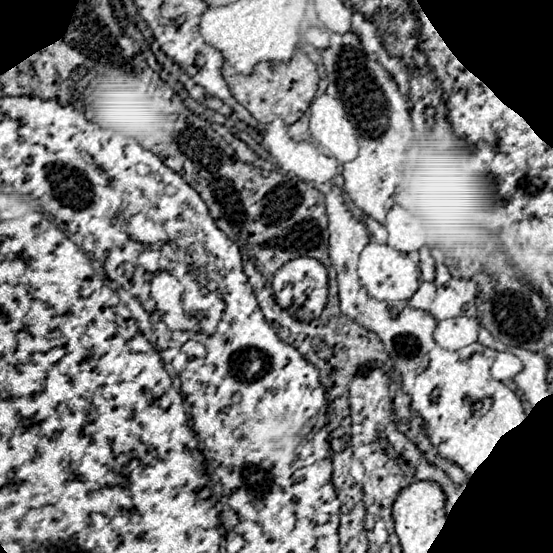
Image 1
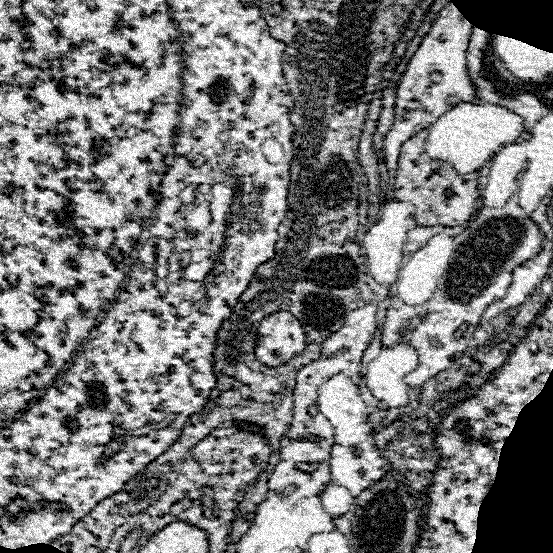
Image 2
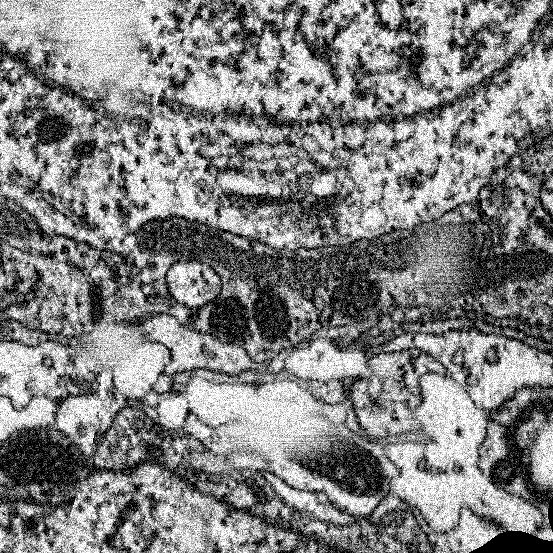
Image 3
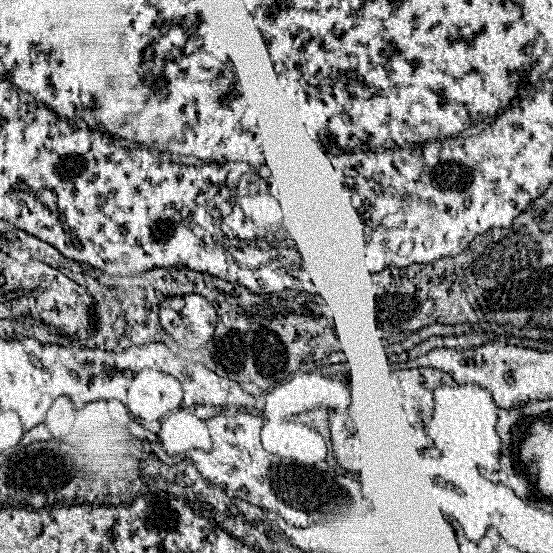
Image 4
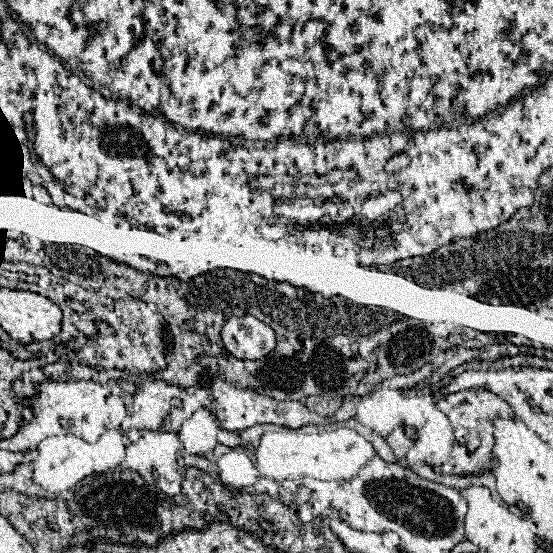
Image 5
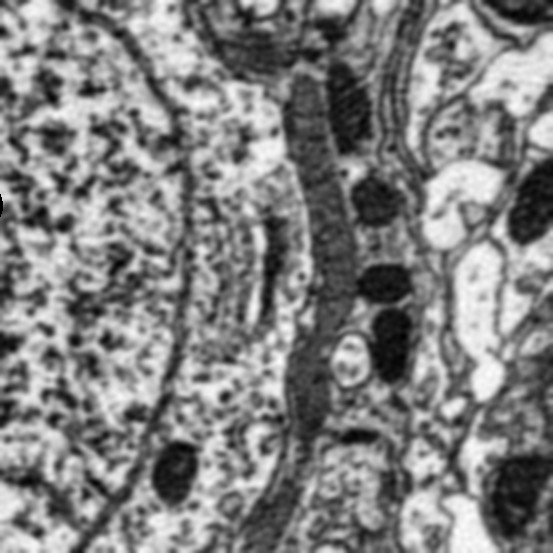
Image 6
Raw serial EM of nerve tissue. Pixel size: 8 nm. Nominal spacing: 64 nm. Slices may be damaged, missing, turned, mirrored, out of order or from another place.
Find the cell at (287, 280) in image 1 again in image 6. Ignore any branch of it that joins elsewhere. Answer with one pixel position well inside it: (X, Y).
(351, 362)

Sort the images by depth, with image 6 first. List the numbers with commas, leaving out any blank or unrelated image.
6, 5, 3, 2, 4, 1

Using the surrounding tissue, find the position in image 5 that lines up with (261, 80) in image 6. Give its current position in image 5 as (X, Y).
(529, 201)

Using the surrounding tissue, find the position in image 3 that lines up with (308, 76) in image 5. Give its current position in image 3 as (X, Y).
(258, 59)

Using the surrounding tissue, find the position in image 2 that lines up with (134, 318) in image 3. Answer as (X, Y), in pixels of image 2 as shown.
(298, 407)

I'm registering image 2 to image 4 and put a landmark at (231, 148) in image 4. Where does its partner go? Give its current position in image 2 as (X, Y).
(124, 242)

